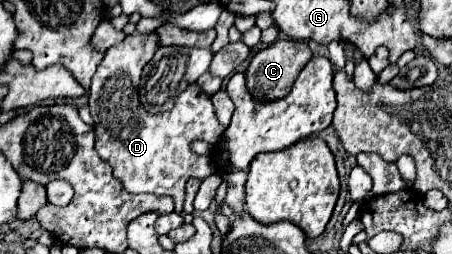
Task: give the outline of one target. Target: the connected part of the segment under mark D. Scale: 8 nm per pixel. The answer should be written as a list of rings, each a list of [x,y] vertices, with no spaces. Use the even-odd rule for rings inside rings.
[[[134,32],[128,34],[120,44],[116,44],[114,48],[106,50],[106,56],[102,60],[102,64],[98,66],[94,78],[92,78],[92,86],[90,86],[90,94],[88,94],[88,106],[90,106],[90,114],[94,118],[94,134],[96,134],[96,152],[100,154],[102,160],[110,162],[110,166],[114,168],[114,176],[124,184],[124,188],[132,194],[142,194],[142,192],[150,192],[156,196],[172,196],[174,198],[174,212],[182,212],[184,206],[184,186],[190,178],[206,178],[214,174],[214,162],[208,156],[198,156],[192,152],[192,142],[194,140],[204,140],[208,144],[218,144],[220,136],[224,134],[224,126],[218,122],[214,106],[210,102],[210,96],[198,86],[198,84],[190,84],[190,88],[186,88],[172,110],[162,112],[158,116],[150,114],[138,98],[138,82],[140,82],[140,74],[144,64],[148,64],[154,56],[154,52],[160,48],[160,38],[156,32]]]

